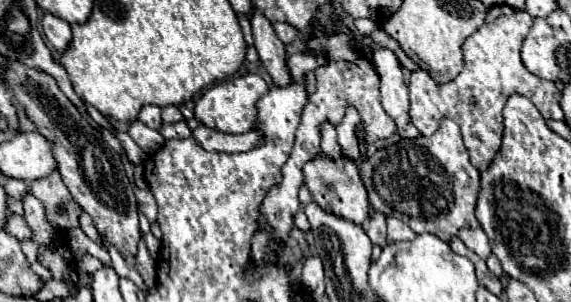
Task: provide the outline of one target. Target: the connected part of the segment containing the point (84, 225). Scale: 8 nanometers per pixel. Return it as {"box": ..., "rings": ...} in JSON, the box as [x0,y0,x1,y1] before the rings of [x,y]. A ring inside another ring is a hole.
{"box":[79,212,104,247],"rings":[[[82,212],[79,218],[80,229],[92,239],[92,241],[96,241],[98,245],[102,245],[104,247],[104,243],[102,243],[102,237],[100,237],[100,233],[96,231],[96,227],[92,225],[92,219],[86,215],[85,212]]]}

